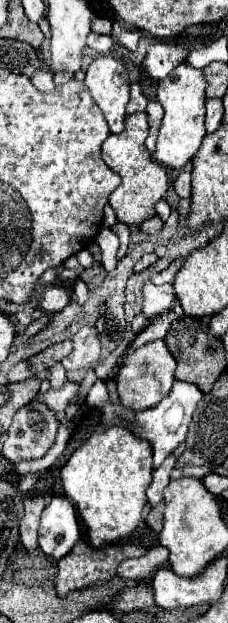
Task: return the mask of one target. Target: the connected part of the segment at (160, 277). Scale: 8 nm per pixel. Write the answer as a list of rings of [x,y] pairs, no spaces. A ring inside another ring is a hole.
[[[177,258],[167,270],[163,270],[163,272],[159,272],[159,274],[155,274],[153,278],[151,278],[151,282],[153,284],[167,284],[167,282],[173,282],[173,278],[175,278],[175,274],[179,272],[179,268],[181,268],[181,264],[183,264],[183,258]]]

